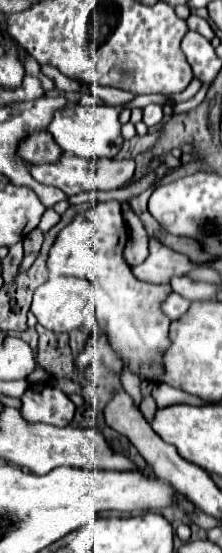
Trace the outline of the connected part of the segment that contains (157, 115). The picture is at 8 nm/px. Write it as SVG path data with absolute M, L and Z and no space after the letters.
M149 104L149 106L143 108L143 122L145 122L149 128L161 124L161 120L163 120L163 110L161 110L159 104Z

